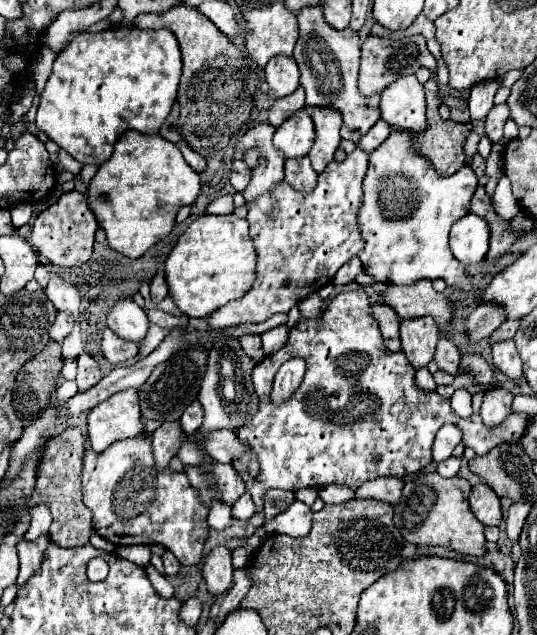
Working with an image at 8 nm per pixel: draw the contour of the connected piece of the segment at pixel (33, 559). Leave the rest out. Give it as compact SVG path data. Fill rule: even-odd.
M41 536L34 541L22 540L22 542L18 544L18 554L20 554L18 586L24 586L24 584L26 584L26 578L30 578L30 576L40 568L44 550L46 550L46 546L48 546L49 542L47 536Z

